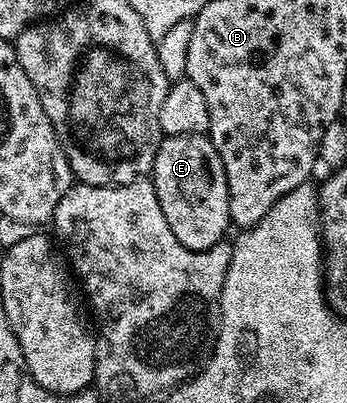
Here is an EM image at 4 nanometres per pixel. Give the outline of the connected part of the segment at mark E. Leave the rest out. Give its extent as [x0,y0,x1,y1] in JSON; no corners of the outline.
[152,135,231,251]

